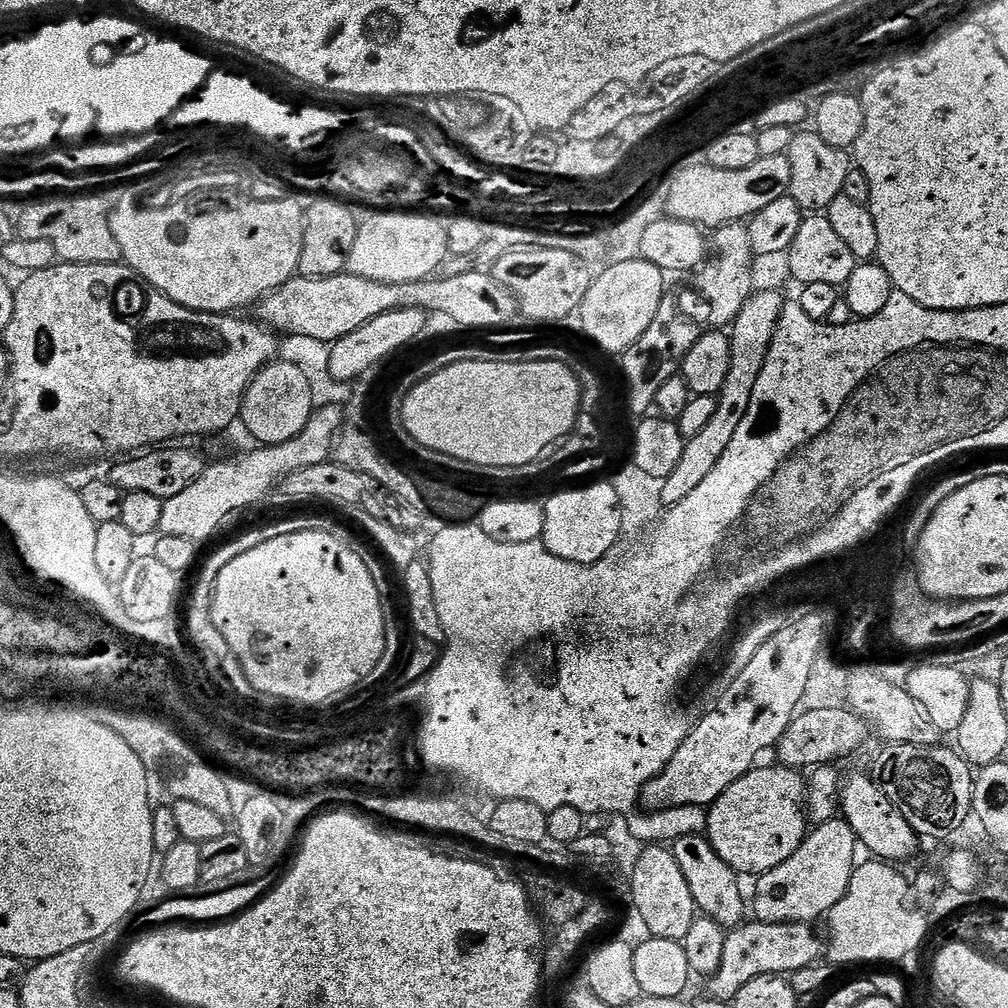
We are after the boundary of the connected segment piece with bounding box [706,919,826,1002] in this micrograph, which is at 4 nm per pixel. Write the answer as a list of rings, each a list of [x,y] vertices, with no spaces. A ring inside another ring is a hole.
[[[753,919],[744,922],[728,932],[726,951],[722,954],[722,966],[707,981],[707,995],[715,1000],[732,1002],[742,986],[763,975],[783,977],[785,974],[811,968],[825,955],[826,940],[815,932],[812,924],[786,922],[785,924],[765,924]]]

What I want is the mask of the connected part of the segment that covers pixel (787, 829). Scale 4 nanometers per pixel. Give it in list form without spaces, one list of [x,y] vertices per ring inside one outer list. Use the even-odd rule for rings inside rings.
[[[757,766],[742,778],[738,778],[738,782],[731,784],[707,809],[706,837],[718,857],[735,872],[758,877],[764,872],[774,870],[774,866],[782,866],[782,862],[786,862],[786,858],[790,858],[790,854],[794,854],[794,850],[802,846],[805,836],[810,831],[810,821],[806,815],[804,802],[805,791],[805,777],[794,768]]]

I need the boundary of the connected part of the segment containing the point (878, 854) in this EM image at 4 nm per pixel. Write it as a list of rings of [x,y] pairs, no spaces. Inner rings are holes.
[[[856,772],[852,777],[843,781],[840,789],[840,812],[842,819],[846,821],[854,830],[857,841],[871,854],[877,861],[898,862],[896,860],[908,860],[922,844],[921,837],[917,836],[916,831],[902,818],[902,814],[882,794],[882,790],[876,785],[875,779],[871,775],[863,776]]]

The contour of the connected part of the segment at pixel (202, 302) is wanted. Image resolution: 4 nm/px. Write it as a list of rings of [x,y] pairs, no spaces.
[[[293,198],[288,204],[272,204],[268,200],[260,204],[260,208],[244,208],[244,212],[220,212],[220,216],[204,216],[204,220],[188,220],[188,216],[176,216],[176,212],[136,212],[136,208],[128,208],[128,212],[116,212],[116,233],[120,236],[118,246],[122,253],[123,263],[132,269],[137,277],[140,276],[155,291],[170,297],[175,304],[189,308],[195,312],[214,312],[217,314],[232,314],[235,308],[244,308],[247,304],[255,305],[272,293],[275,288],[281,288],[287,280],[293,279],[300,271],[300,259],[304,249],[304,210],[305,205],[300,200]]]

